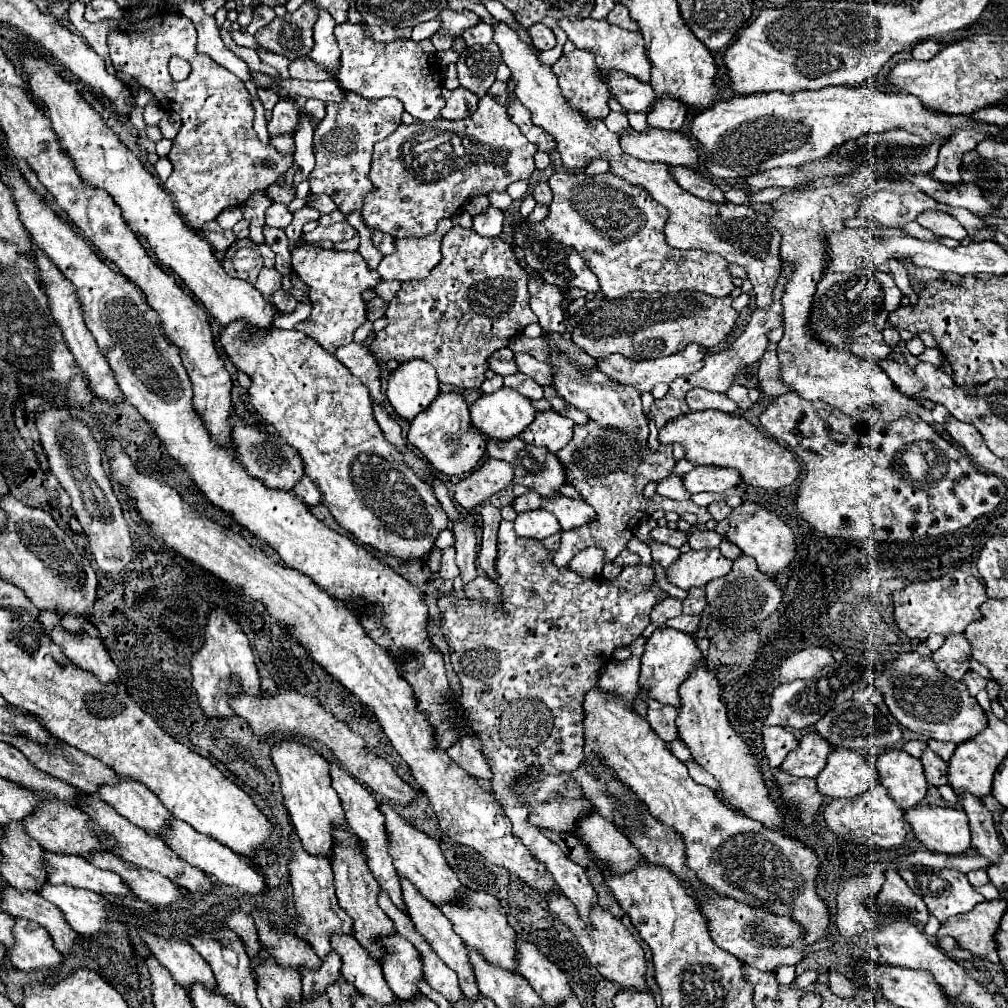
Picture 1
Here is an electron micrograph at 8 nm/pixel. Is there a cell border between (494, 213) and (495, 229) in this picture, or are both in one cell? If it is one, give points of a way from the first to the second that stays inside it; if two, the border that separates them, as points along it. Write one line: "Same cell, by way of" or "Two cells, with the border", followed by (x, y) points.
Same cell, by way of (494, 221)

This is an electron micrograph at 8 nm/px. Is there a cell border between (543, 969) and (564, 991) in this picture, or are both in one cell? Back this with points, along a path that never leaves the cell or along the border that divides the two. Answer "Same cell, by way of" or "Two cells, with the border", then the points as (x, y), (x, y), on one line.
Same cell, by way of (550, 982)

